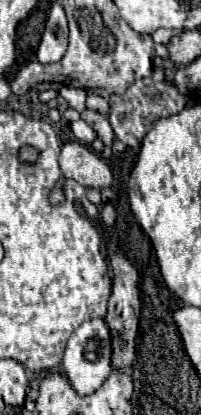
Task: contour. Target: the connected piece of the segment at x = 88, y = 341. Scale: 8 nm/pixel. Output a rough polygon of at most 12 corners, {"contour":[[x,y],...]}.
{"contour":[[103,319],[71,335],[61,367],[81,397],[111,375]]}

